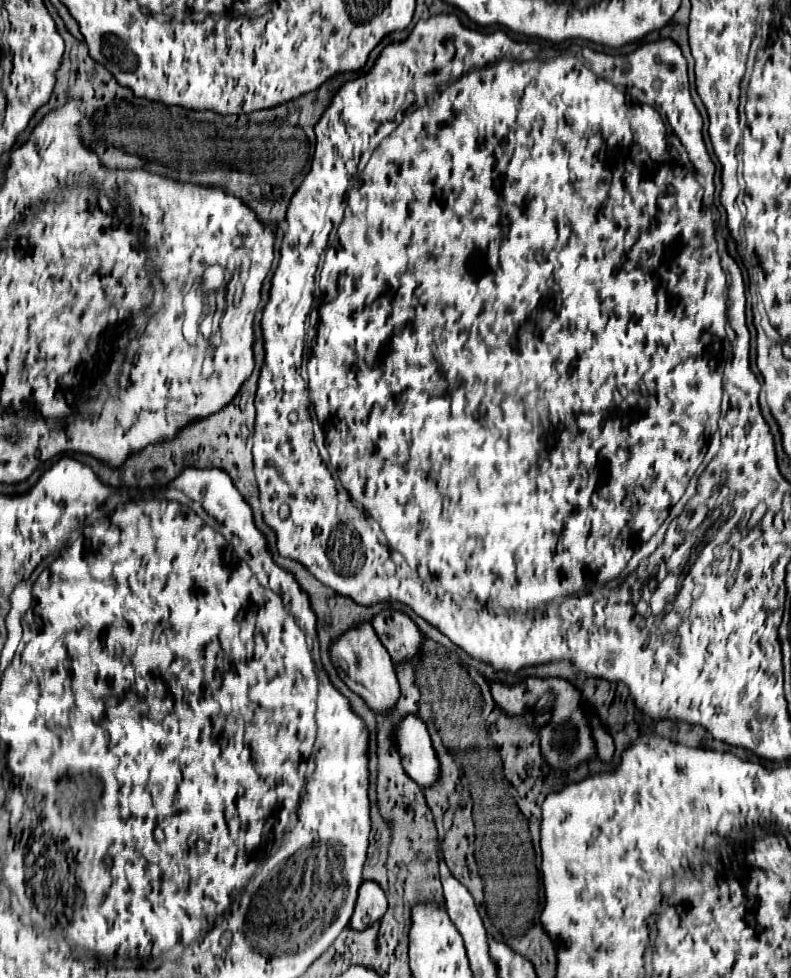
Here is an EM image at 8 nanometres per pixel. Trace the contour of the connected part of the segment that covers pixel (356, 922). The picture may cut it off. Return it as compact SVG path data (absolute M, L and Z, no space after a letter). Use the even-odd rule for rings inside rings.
M363 881L359 887L359 899L355 905L355 913L351 917L351 927L361 931L371 923L379 921L387 911L387 895L375 881Z

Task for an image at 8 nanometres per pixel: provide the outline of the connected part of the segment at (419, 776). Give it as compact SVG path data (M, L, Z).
M409 715L397 731L397 747L403 755L403 767L407 775L421 787L431 787L441 779L441 761L431 745L427 725Z

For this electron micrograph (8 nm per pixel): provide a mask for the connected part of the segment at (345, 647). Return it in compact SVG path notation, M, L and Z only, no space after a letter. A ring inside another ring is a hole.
M363 625L363 629L351 629L351 633L339 637L339 641L331 647L331 659L339 671L339 677L347 683L351 691L361 695L377 715L383 717L391 715L393 707L401 697L401 687L399 687L395 663L391 661L387 649L379 641L371 625Z

